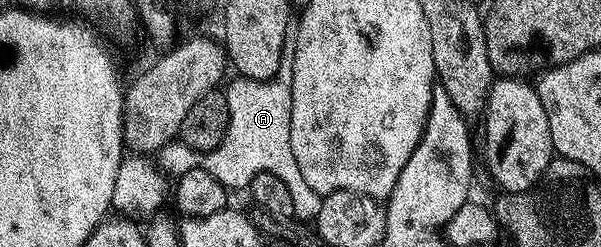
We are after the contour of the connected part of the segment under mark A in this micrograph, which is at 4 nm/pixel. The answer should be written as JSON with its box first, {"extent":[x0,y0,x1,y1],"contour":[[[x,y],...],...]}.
{"extent":[195,28,322,223],"contour":[[[289,28],[285,32],[285,48],[279,70],[267,82],[258,82],[252,78],[235,76],[225,86],[227,103],[229,104],[229,128],[225,132],[225,140],[212,150],[202,151],[195,162],[202,162],[203,169],[213,172],[217,180],[226,186],[228,191],[235,192],[250,187],[253,176],[257,172],[273,172],[273,176],[281,176],[281,181],[293,195],[293,215],[300,222],[310,223],[321,212],[322,197],[305,184],[305,176],[301,176],[301,168],[297,168],[297,159],[293,157],[293,144],[289,144],[291,131],[291,105],[293,104],[293,56],[297,48],[295,30]]]}

